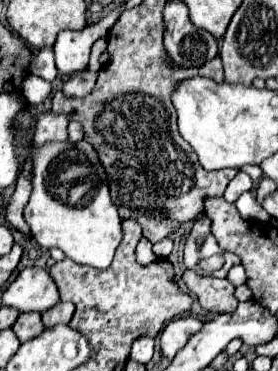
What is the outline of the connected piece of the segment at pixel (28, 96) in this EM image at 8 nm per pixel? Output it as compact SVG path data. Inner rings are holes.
M27 75L23 81L23 97L29 105L39 105L43 99L51 93L51 83L37 77L37 75Z

